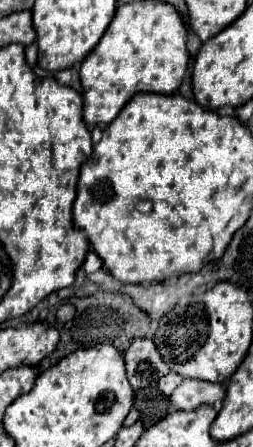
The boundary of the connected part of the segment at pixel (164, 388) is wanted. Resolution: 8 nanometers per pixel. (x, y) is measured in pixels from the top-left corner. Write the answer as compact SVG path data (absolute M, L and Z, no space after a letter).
M170 372L170 374L166 374L164 378L160 378L158 380L158 390L164 394L164 396L170 396L176 388L178 388L178 384L182 382L182 376L180 374L174 374L174 372Z

